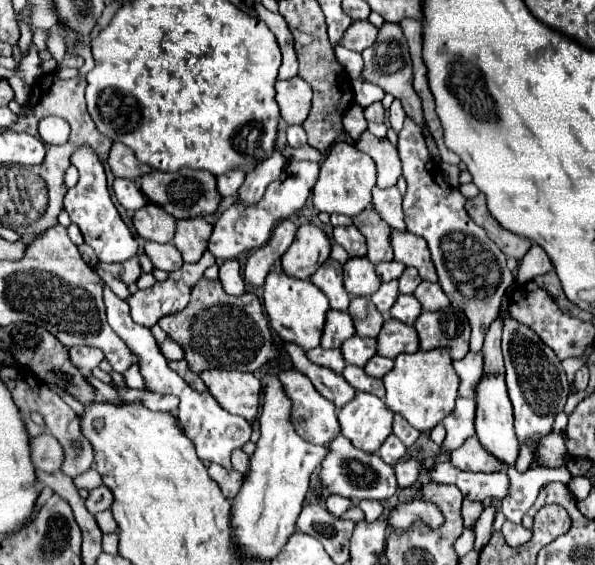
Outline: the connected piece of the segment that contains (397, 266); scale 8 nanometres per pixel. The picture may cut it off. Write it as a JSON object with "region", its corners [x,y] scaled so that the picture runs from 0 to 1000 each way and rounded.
{"region":[[[644,464],[644,467],[634,467],[630,471],[634,474],[634,485],[637,485],[637,492],[644,496],[644,499],[654,499],[654,496],[664,496],[664,492],[671,492],[674,485],[677,485],[677,478],[681,478],[681,467],[674,467],[674,464]]]}

